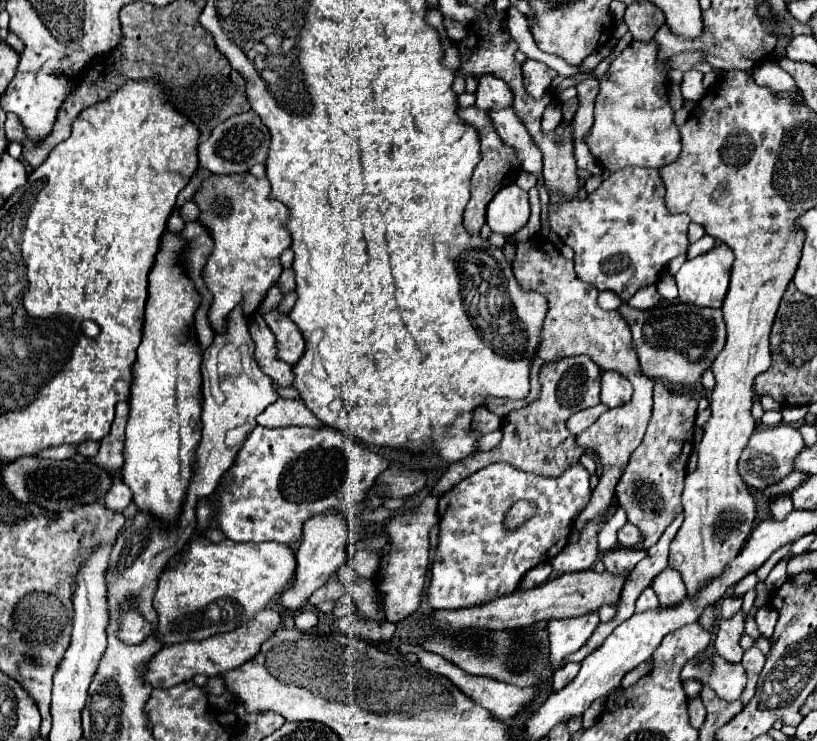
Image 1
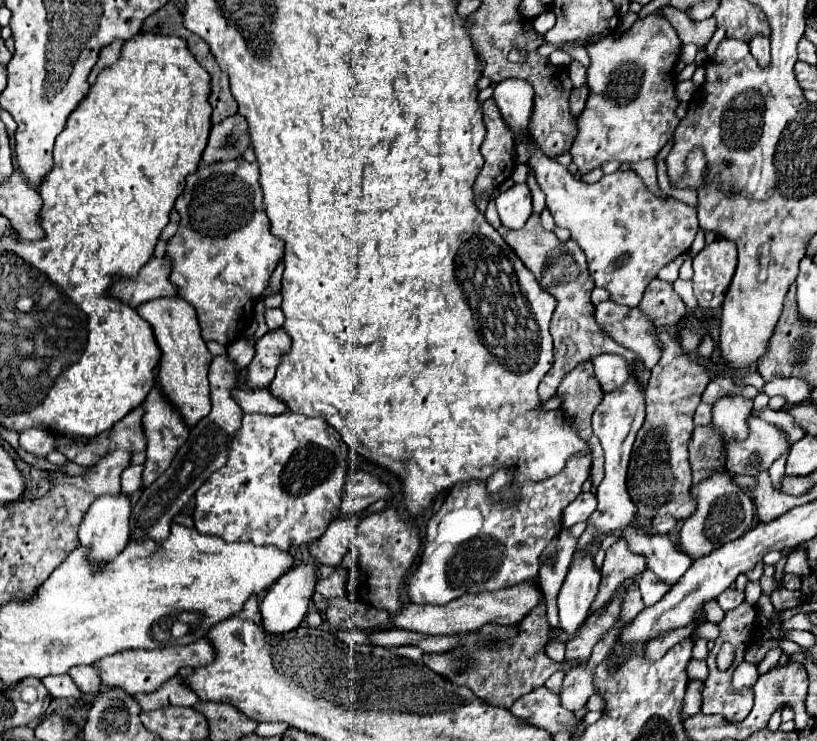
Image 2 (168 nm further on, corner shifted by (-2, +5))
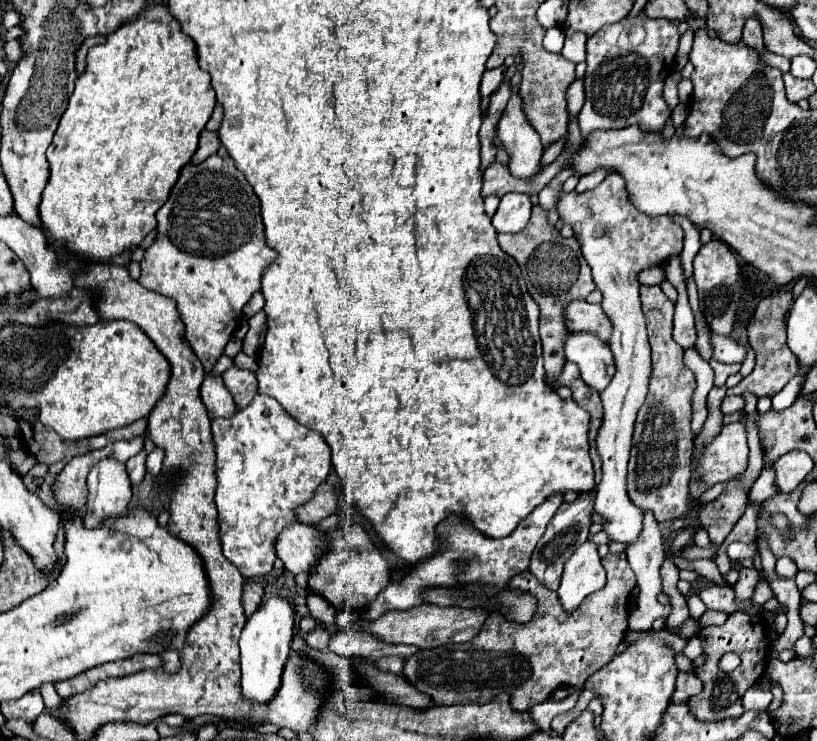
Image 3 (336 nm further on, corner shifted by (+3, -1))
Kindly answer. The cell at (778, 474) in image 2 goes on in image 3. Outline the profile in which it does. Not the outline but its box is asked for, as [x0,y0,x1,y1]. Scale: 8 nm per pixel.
[709,359,741,387]

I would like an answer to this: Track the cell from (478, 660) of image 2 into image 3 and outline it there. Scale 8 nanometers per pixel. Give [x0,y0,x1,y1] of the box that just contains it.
[405,553,637,711]

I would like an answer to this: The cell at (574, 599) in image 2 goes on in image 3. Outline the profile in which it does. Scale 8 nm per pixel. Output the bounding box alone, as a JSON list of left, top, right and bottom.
[557,541,605,611]

